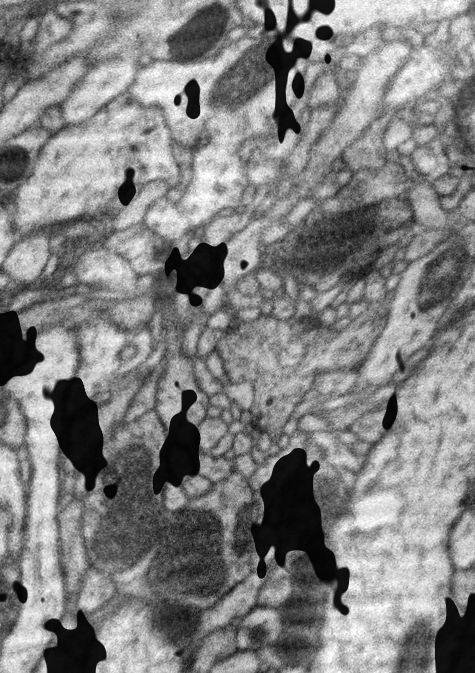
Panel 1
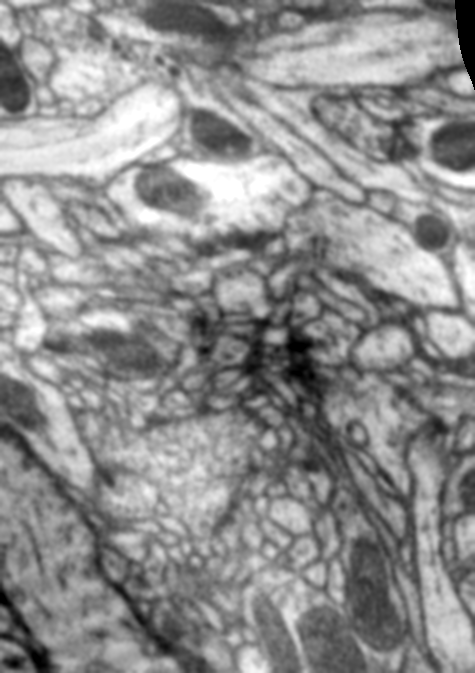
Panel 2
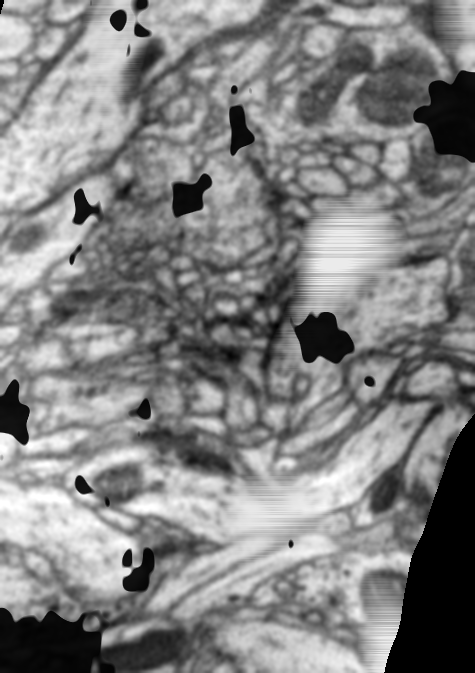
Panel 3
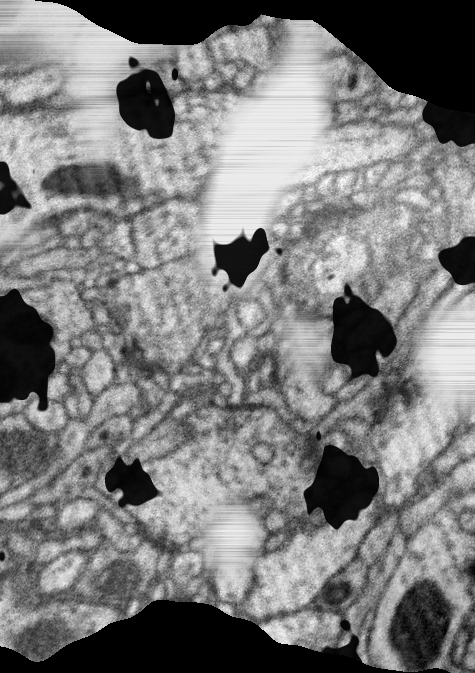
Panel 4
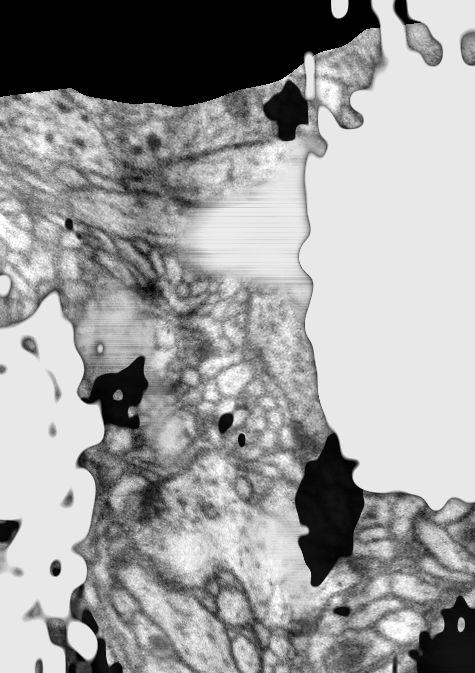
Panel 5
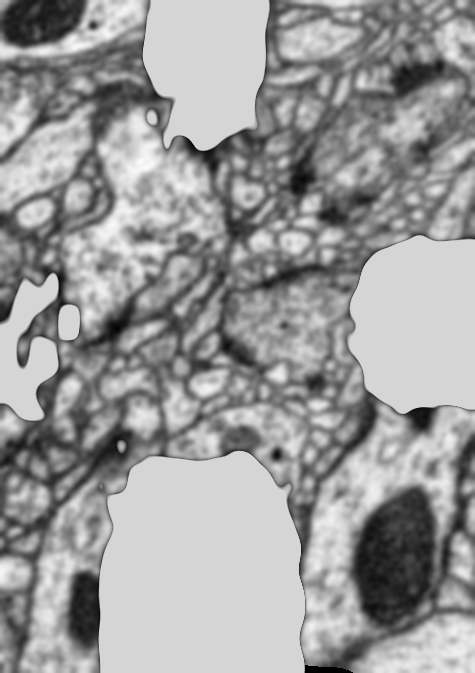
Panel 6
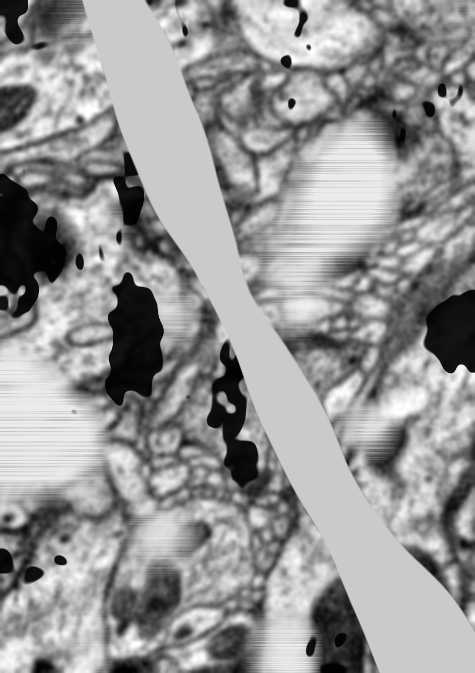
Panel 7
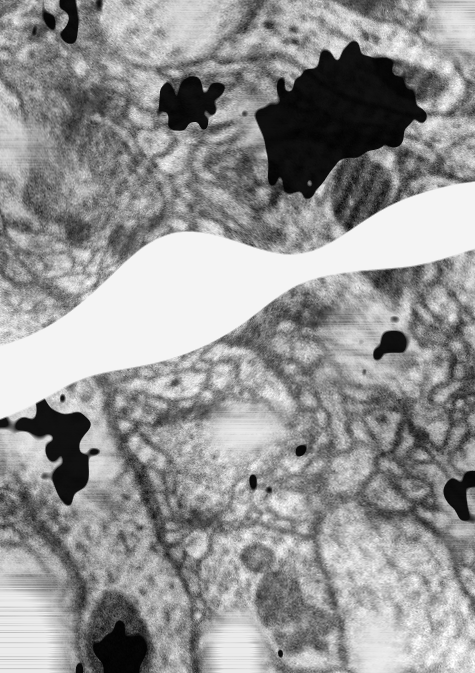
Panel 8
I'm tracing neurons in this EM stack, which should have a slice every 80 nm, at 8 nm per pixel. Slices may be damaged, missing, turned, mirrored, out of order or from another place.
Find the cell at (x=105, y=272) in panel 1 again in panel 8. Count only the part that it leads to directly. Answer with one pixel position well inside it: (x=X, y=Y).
(x=440, y=304)

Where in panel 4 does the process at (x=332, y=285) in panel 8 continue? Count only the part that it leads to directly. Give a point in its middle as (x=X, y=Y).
(x=175, y=498)

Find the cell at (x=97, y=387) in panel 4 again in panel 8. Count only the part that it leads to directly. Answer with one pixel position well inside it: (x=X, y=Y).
(x=290, y=504)

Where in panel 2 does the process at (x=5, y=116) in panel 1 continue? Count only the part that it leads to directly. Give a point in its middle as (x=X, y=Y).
(x=294, y=109)

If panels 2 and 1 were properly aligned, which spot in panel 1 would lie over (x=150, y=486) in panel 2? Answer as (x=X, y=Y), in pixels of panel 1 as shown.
(x=316, y=375)

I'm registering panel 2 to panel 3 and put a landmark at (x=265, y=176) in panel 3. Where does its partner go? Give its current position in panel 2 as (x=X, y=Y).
(x=236, y=503)

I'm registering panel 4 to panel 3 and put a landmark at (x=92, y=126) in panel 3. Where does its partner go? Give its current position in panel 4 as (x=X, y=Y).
(x=147, y=161)

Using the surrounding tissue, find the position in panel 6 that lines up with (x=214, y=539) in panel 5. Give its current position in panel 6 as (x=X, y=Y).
(x=144, y=195)

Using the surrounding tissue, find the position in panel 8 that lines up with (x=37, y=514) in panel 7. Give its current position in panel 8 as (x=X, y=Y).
(x=436, y=526)

